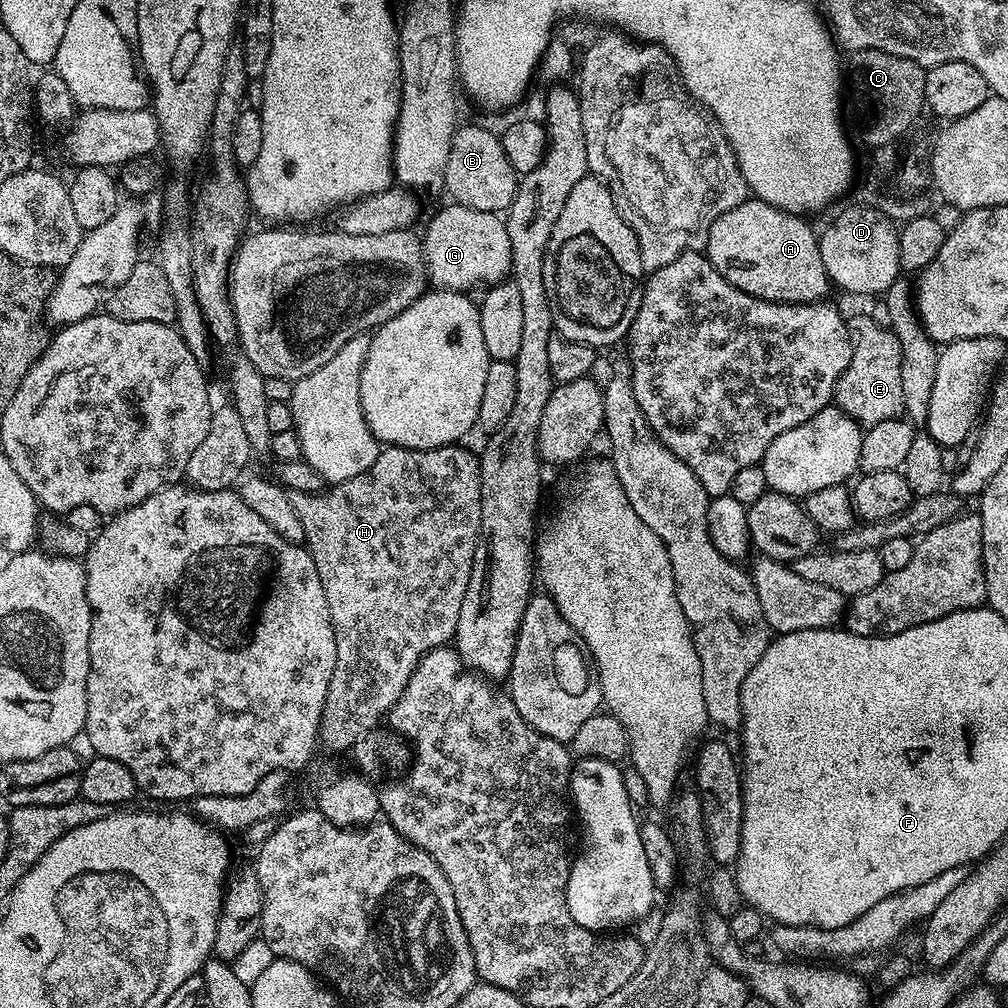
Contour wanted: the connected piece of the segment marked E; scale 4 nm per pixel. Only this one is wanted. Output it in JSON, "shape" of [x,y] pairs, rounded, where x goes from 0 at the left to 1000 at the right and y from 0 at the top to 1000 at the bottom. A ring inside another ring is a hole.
{"shape":[[[851,312],[849,314],[844,314],[843,327],[853,327],[851,331],[845,331],[845,343],[853,343],[853,335],[875,335],[871,337],[873,343],[871,347],[863,347],[863,343],[855,343],[855,347],[845,347],[845,354],[843,359],[847,359],[845,364],[845,371],[841,375],[843,381],[839,381],[837,377],[837,383],[829,383],[829,391],[827,395],[835,395],[834,407],[838,409],[843,415],[847,415],[849,420],[854,423],[864,423],[869,420],[875,419],[877,416],[887,416],[892,414],[897,408],[896,395],[895,395],[895,382],[894,382],[894,364],[895,354],[893,353],[892,341],[887,341],[883,335],[888,335],[888,331],[885,328],[881,328],[879,331],[875,331],[869,327],[868,323],[863,323],[863,319],[866,314],[861,312]]]}

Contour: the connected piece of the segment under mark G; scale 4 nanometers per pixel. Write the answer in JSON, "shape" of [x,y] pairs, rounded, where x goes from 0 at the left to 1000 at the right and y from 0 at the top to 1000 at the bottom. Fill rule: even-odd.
{"shape":[[[444,200],[429,214],[425,227],[419,230],[421,243],[421,265],[425,267],[425,277],[434,287],[463,291],[464,286],[472,286],[475,282],[487,284],[505,277],[508,268],[508,244],[504,223],[499,213],[482,208],[466,208],[466,204],[458,204]]]}

